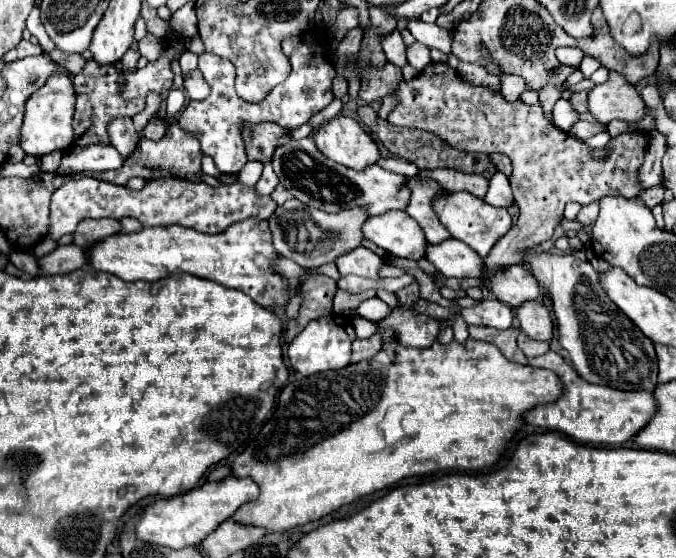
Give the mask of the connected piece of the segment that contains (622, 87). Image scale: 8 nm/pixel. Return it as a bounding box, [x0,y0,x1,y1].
[588,72,646,124]

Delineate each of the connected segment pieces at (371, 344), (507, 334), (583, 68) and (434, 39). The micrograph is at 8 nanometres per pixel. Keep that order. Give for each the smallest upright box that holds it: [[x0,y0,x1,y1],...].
[[352,332,380,362],[468,326,528,364],[580,56,600,78],[406,20,460,68]]

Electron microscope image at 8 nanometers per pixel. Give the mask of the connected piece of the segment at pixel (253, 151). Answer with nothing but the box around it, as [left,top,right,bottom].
[242,124,288,162]

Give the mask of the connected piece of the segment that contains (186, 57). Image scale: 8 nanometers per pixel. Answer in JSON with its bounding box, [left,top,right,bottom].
[180,50,198,74]

